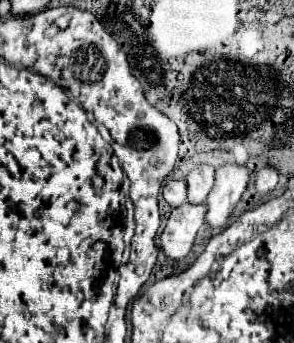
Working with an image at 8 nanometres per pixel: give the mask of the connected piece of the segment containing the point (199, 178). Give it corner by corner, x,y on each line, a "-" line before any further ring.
199,165
187,175
187,201
205,203
215,181
215,169
211,165

